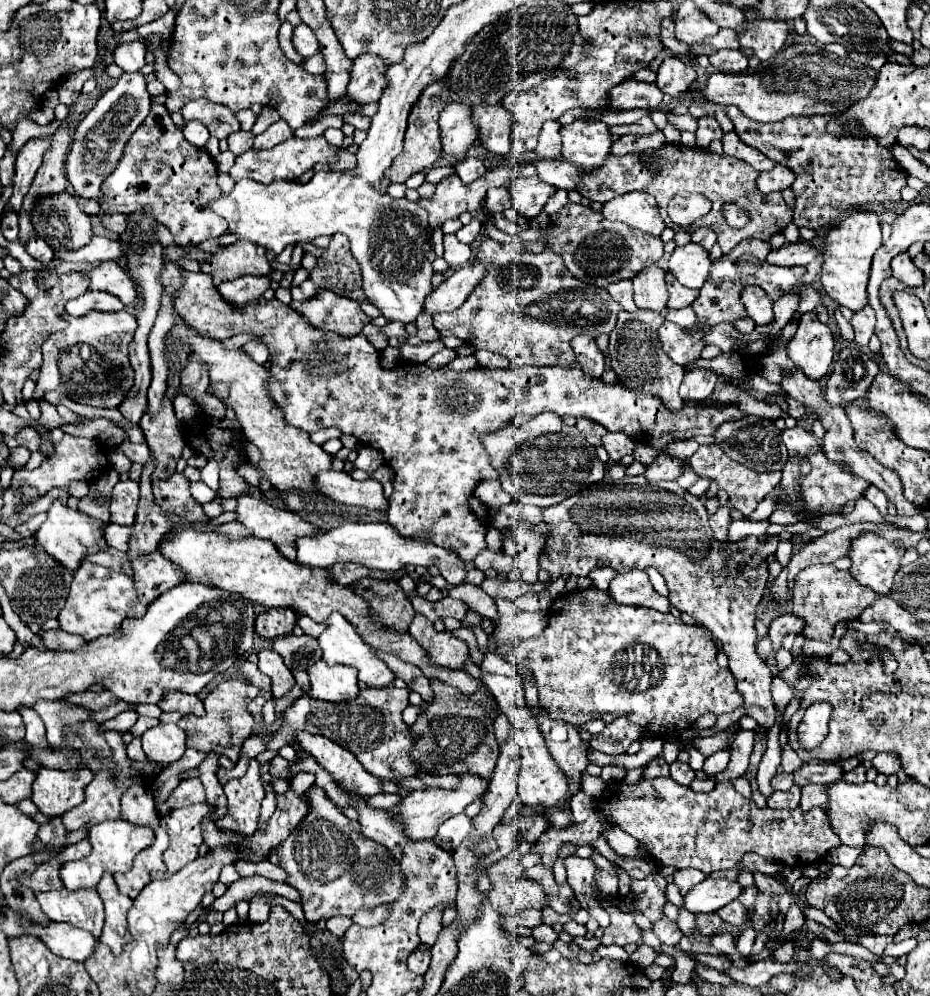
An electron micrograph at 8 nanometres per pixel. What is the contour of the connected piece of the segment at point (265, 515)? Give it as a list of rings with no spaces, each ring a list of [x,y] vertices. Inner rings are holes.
[[[240,495],[236,501],[238,521],[248,527],[254,537],[270,539],[272,543],[276,543],[280,553],[292,563],[296,561],[296,541],[300,537],[314,537],[318,531],[300,515],[286,509],[278,509],[252,495]]]

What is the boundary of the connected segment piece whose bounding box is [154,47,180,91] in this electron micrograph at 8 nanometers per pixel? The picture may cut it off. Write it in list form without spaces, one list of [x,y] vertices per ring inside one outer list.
[[[158,47],[158,49],[154,51],[154,55],[156,55],[156,63],[154,63],[156,79],[166,87],[166,91],[179,89],[179,77],[176,77],[176,75],[174,75],[174,71],[168,67],[168,53],[166,53],[162,47]]]

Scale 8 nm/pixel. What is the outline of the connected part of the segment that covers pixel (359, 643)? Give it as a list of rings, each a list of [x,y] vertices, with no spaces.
[[[332,613],[330,615],[328,629],[318,637],[318,641],[320,641],[320,647],[324,651],[322,659],[328,665],[350,665],[350,667],[356,667],[358,675],[360,675],[360,681],[366,683],[368,687],[384,687],[384,685],[390,685],[396,679],[396,675],[388,669],[388,665],[380,657],[376,657],[372,647],[356,633],[354,625],[348,623],[340,613]]]

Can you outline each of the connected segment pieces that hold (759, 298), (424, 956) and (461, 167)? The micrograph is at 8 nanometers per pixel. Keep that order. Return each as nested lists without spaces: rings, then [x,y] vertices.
[[[746,287],[742,299],[746,305],[748,317],[754,319],[756,325],[770,325],[774,321],[772,301],[764,295],[764,291],[760,291],[760,287]]]
[[[418,945],[412,955],[408,957],[408,969],[412,973],[418,973],[418,975],[424,975],[428,971],[428,965],[430,965],[430,949],[426,945]]]
[[[468,155],[468,157],[460,159],[454,167],[456,167],[456,173],[460,175],[460,179],[464,179],[464,183],[472,183],[486,173],[486,167],[484,167],[482,159],[478,159],[474,155]]]

